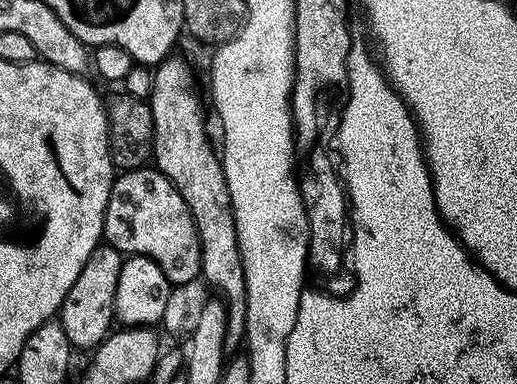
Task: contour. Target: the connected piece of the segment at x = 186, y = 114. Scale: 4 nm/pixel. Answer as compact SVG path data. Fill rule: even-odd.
M177 55L169 56L167 60L161 61L155 66L155 70L160 73L160 93L152 93L150 104L152 106L152 122L154 123L154 136L152 136L152 157L154 158L155 168L164 173L166 179L170 181L178 189L185 200L186 207L189 208L190 215L193 217L194 227L197 229L197 237L200 240L201 249L201 267L200 277L210 288L213 289L215 296L224 302L224 310L226 311L226 339L224 341L232 341L232 351L239 350L244 341L244 324L246 323L246 307L248 300L246 299L246 279L244 278L244 264L240 262L240 244L238 243L238 235L236 234L236 214L232 212L232 200L230 199L230 191L228 184L224 178L224 166L221 158L212 150L212 145L208 142L208 133L204 130L204 105L200 102L200 97L196 94L196 85L192 82L192 73L188 70L188 65L182 58Z

